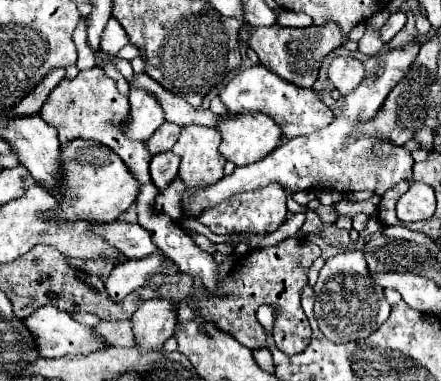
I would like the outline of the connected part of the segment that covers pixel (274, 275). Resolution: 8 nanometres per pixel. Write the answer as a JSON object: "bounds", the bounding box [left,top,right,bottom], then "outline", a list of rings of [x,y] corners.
{"bounds":[198,236,320,356],"outline":[[[298,236],[288,238],[272,248],[252,250],[246,256],[236,258],[228,278],[220,282],[220,286],[224,286],[226,296],[212,296],[204,292],[202,296],[198,296],[198,310],[204,318],[210,316],[220,330],[232,334],[240,344],[254,350],[254,348],[264,348],[264,340],[266,340],[264,328],[256,320],[256,308],[262,304],[274,306],[276,308],[276,330],[274,330],[276,346],[284,354],[290,354],[290,356],[300,354],[306,350],[312,338],[308,318],[304,316],[300,306],[300,292],[308,284],[306,270],[312,266],[312,262],[318,256],[320,256],[318,244]]]}

